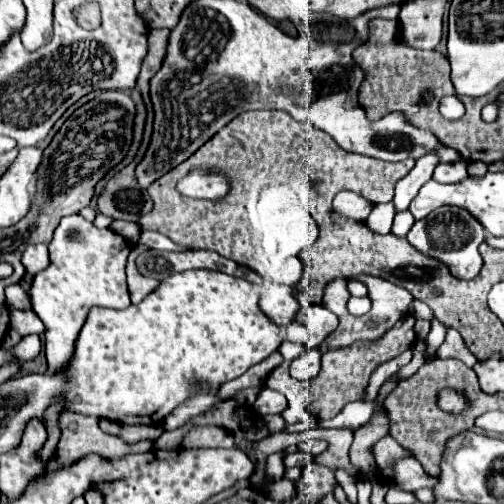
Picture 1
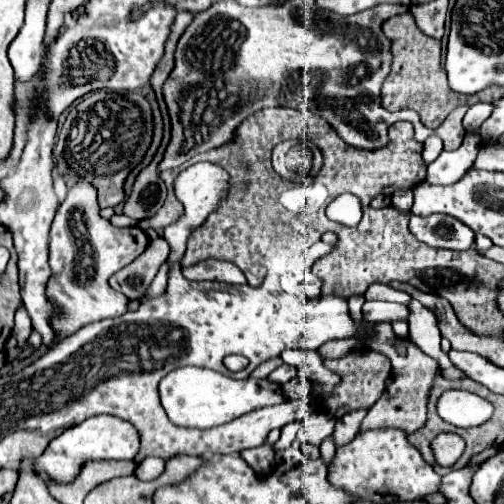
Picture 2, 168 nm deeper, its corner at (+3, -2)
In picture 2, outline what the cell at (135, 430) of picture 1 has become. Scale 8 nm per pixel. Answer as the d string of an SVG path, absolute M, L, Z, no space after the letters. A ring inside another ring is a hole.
M95 415L71 429L65 429L59 437L55 437L45 449L45 453L35 459L33 467L45 483L65 485L79 475L81 467L87 461L125 461L133 459L137 453L139 453L139 433L131 423L117 419L115 415Z

